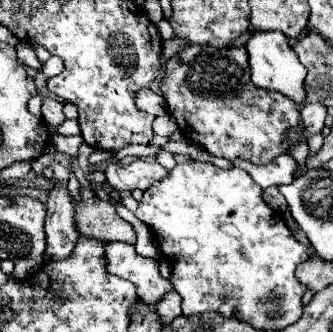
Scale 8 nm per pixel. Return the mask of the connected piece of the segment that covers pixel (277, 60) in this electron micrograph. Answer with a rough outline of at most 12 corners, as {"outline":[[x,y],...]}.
{"outline":[[282,32],[246,42],[252,84],[306,102],[306,70]]}

